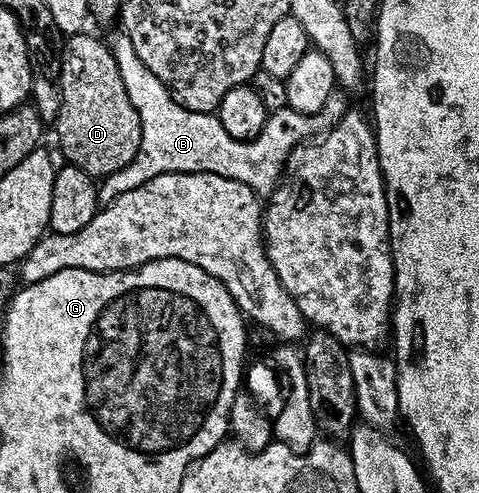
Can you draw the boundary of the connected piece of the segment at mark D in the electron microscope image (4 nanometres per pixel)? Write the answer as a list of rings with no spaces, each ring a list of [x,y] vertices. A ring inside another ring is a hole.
[[[90,31],[70,34],[63,42],[61,111],[53,122],[53,129],[59,136],[59,149],[64,157],[62,160],[96,179],[129,167],[141,147],[141,119],[137,115],[137,107],[129,103],[129,91],[125,91],[125,83],[121,83],[121,71],[112,46],[98,41]]]

